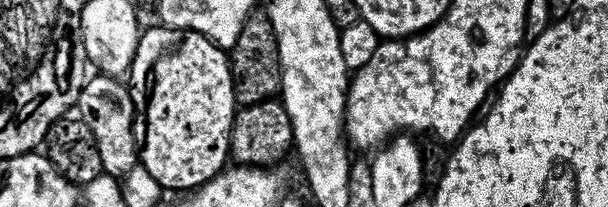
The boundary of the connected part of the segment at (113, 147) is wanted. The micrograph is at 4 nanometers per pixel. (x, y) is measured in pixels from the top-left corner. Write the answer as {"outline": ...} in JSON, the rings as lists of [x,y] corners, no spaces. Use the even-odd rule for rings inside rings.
{"outline":[[[93,75],[80,91],[78,116],[94,134],[104,172],[115,178],[125,177],[138,164],[132,93],[127,83],[114,76]]]}

